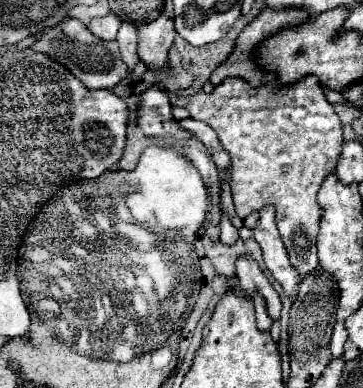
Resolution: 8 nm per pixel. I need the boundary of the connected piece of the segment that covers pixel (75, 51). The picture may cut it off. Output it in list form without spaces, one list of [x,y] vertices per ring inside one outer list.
[[[65,19],[59,25],[51,27],[49,33],[45,33],[31,49],[47,53],[49,57],[53,57],[55,61],[59,61],[61,65],[65,65],[79,81],[83,81],[89,89],[111,89],[115,87],[119,81],[127,79],[129,75],[143,75],[145,73],[145,65],[139,61],[135,65],[135,69],[129,73],[127,67],[123,65],[121,57],[119,57],[119,47],[117,41],[103,41],[99,37],[95,37],[81,21],[77,19]]]

